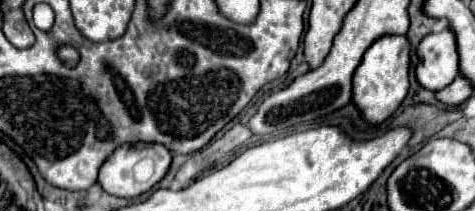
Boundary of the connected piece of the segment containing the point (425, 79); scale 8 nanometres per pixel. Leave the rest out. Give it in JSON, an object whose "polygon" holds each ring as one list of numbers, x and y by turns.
{"polygon":[[443,29,439,33,427,35,419,49,419,65,417,65,417,81,431,91,441,91,447,87,457,75,457,39,453,39,453,31]]}

